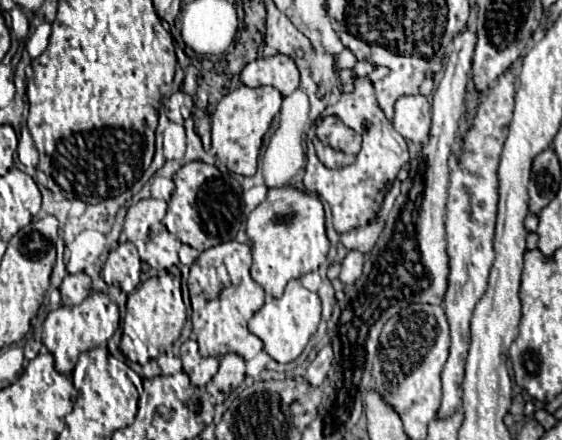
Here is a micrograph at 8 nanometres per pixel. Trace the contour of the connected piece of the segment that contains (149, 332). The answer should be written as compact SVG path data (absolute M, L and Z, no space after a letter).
M159 273L143 281L139 289L131 291L131 295L127 297L123 331L131 337L139 363L145 365L149 359L155 359L161 353L171 353L171 347L179 339L186 320L187 308L183 302L181 281L171 273Z

